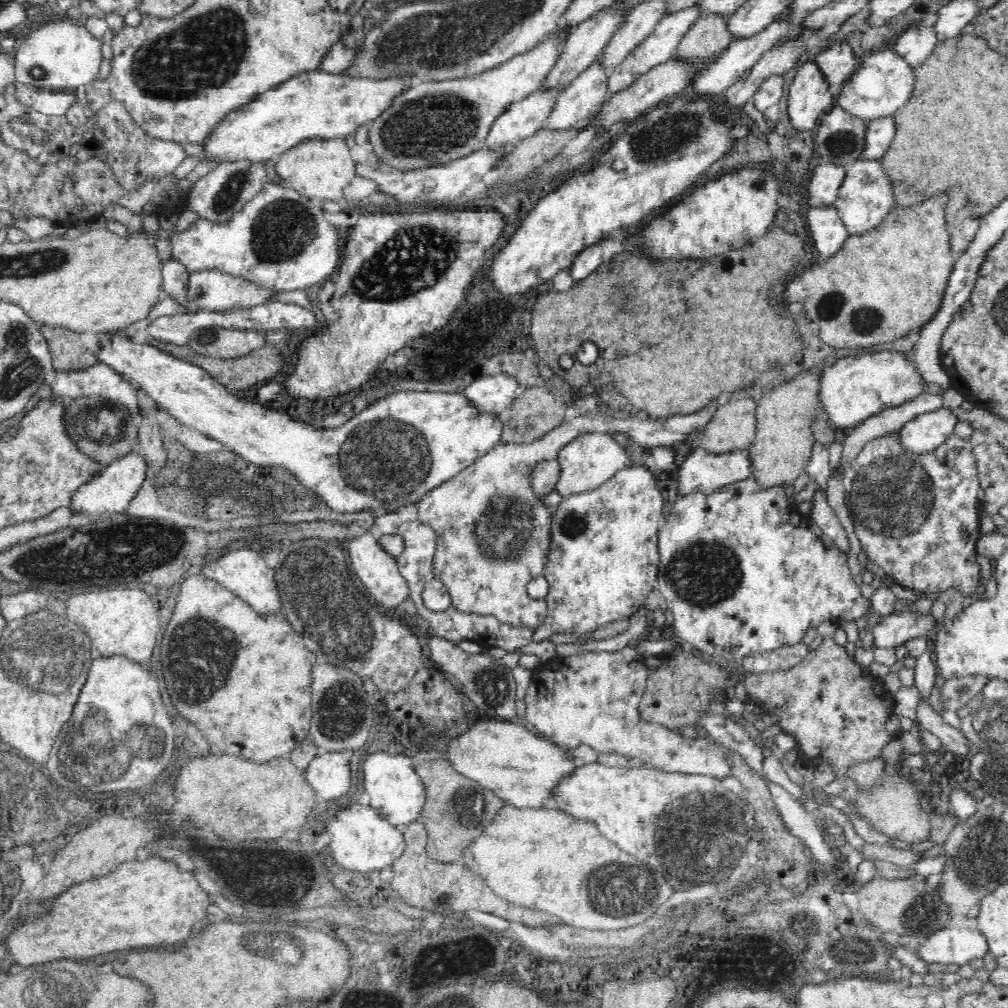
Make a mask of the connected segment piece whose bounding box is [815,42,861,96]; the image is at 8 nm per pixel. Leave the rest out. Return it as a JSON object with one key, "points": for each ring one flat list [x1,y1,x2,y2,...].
{"points":[[832,43,815,56,815,63,829,84,829,91,840,96,844,83,860,64,848,43]]}

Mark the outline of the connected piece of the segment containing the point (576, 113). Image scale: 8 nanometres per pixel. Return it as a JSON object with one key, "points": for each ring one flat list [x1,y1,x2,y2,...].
{"points":[[596,60,578,74,557,96,545,128,570,129,574,124,585,122,590,112,599,108,609,95,609,72]]}

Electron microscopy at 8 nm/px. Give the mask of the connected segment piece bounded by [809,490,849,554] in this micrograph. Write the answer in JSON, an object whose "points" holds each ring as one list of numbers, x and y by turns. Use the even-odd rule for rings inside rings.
{"points":[[818,490,811,500,812,510,810,510,809,522,817,524,823,534,826,534,833,541,833,544,837,544,838,548,841,548,848,554,848,536,836,513,831,509,828,501,826,501,826,496]]}

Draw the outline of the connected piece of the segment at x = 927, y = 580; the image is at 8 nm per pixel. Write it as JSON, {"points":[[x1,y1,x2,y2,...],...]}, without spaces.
{"points":[[956,434,949,435,938,448,930,452,922,452,920,466,932,480,934,486,934,504,928,520,918,528,916,534,900,536,900,538,884,538,880,534,872,534,866,528,854,526,856,535,860,540,861,548,868,555,871,562,878,564,891,578,894,584,914,589,920,593,941,593,950,588,961,591,963,596,976,596,985,598,985,583,979,577,980,567,976,561,977,542,980,540,980,512,978,501,978,488,981,487,978,478,977,453,969,440,961,439]]}

